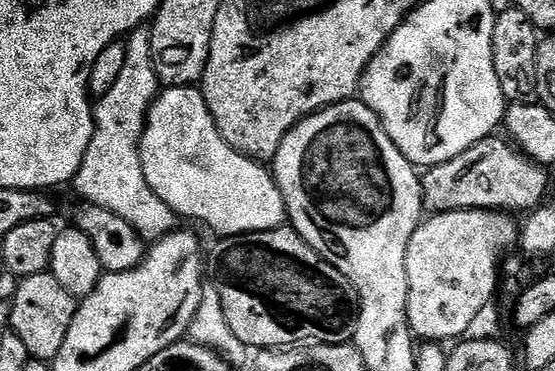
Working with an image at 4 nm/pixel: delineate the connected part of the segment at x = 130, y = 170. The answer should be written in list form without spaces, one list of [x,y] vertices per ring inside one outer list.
[[[135,29],[125,41],[123,72],[111,86],[111,91],[96,102],[91,147],[87,147],[87,155],[83,155],[83,163],[71,182],[72,188],[77,188],[78,195],[82,197],[82,202],[111,211],[130,225],[146,243],[162,241],[168,233],[176,233],[179,229],[177,212],[167,207],[155,191],[151,191],[141,162],[141,136],[145,130],[145,120],[149,117],[149,108],[157,100],[158,92],[149,29]]]

